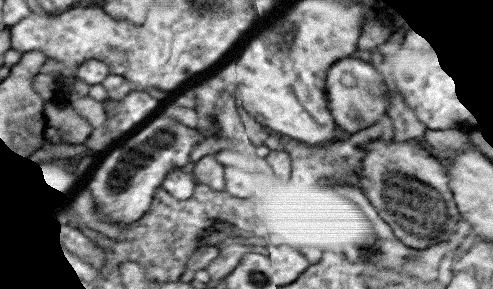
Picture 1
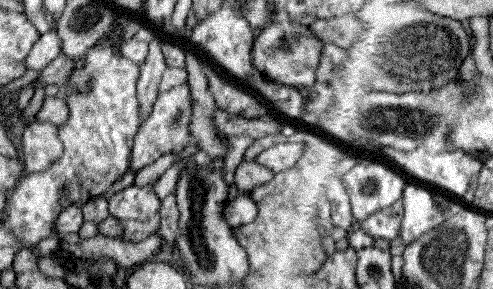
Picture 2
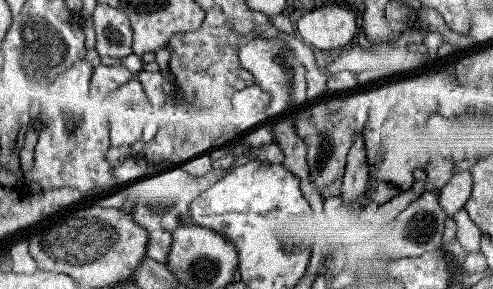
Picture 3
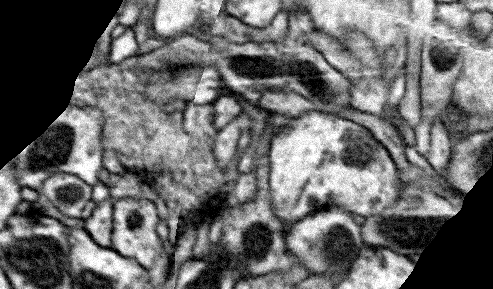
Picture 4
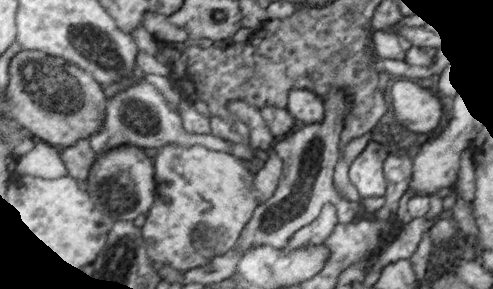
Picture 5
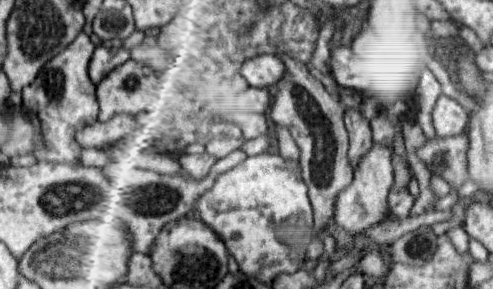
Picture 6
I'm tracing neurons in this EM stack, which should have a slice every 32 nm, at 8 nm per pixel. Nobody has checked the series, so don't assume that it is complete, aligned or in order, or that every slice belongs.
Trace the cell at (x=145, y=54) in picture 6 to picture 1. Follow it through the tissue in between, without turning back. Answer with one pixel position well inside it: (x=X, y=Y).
(x=231, y=252)

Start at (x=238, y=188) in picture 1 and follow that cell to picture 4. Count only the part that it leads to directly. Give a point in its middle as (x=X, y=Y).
(x=226, y=145)

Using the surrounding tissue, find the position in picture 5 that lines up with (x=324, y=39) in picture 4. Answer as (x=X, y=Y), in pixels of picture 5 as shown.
(x=322, y=231)

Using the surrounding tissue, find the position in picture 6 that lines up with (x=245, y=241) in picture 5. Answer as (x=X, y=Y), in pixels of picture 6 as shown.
(x=319, y=205)

